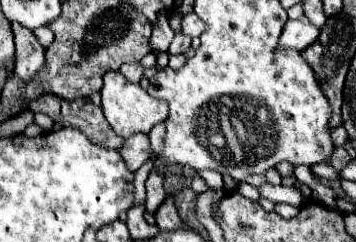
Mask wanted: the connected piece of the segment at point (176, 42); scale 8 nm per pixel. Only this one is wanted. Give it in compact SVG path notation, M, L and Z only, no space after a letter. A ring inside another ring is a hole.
M176 34L169 46L168 53L170 55L185 54L191 47L191 41L191 38L185 36L185 34ZM171 48L173 48L173 50L171 50Z

